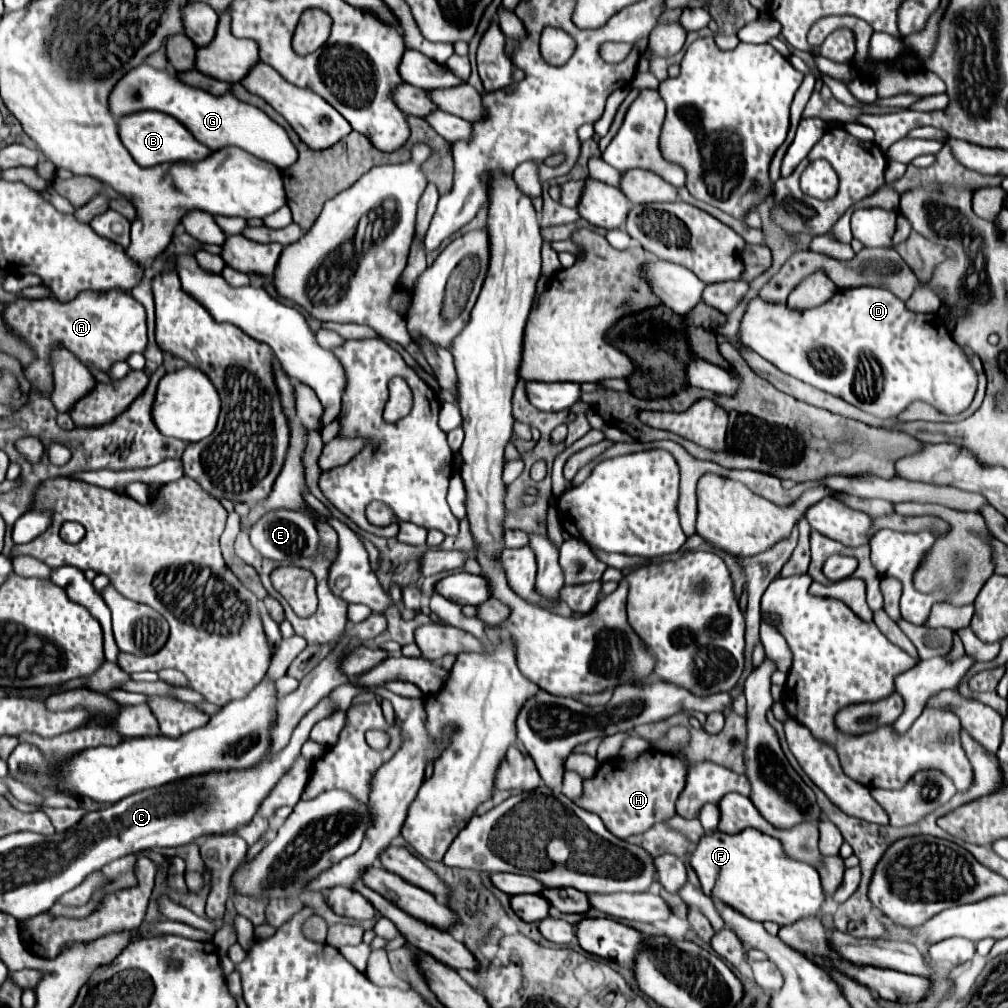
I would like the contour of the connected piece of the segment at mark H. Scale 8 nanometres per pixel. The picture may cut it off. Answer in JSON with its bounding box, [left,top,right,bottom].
[573,750,685,840]

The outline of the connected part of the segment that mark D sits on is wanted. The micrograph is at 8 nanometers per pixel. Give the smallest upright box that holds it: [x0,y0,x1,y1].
[739,288,977,418]

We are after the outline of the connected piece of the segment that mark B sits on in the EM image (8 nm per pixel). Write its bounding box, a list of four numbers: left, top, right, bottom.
[119,110,211,166]

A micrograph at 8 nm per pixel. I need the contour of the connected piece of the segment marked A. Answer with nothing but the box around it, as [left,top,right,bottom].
[3,290,147,394]

